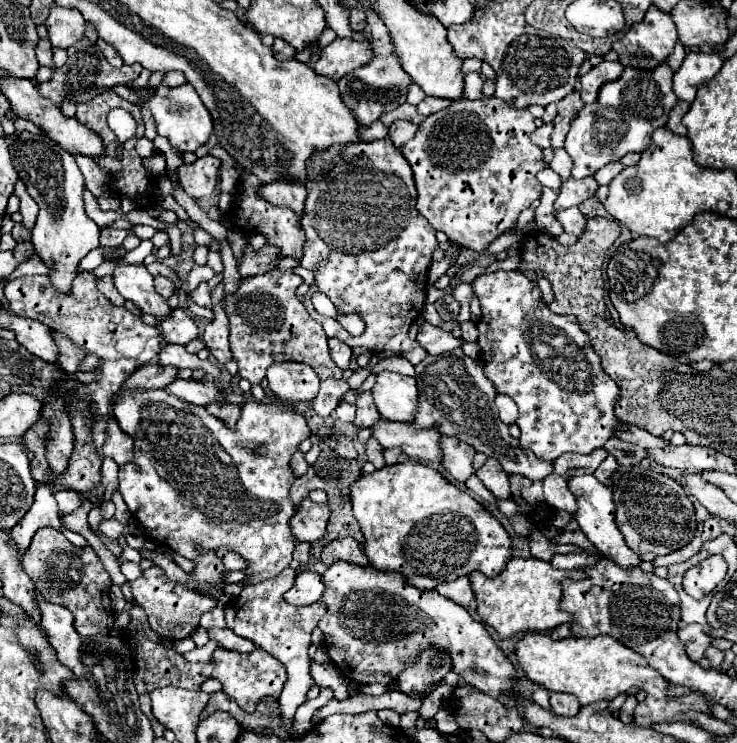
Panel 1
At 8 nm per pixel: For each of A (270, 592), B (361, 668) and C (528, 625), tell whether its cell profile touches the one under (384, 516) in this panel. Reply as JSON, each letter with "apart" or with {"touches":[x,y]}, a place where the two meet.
{"A":"apart","B":{"touches":[402,577]},"C":{"touches":[487,575]}}

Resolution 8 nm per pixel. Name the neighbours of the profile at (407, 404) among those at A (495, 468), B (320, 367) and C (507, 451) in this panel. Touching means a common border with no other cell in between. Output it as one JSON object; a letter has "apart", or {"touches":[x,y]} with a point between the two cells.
{"A":"apart","B":"apart","C":{"touches":[417,399]}}

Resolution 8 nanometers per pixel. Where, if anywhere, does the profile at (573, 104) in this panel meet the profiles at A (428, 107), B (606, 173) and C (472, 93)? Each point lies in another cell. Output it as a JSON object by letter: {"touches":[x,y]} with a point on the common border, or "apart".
{"A":"apart","B":"apart","C":"apart"}

